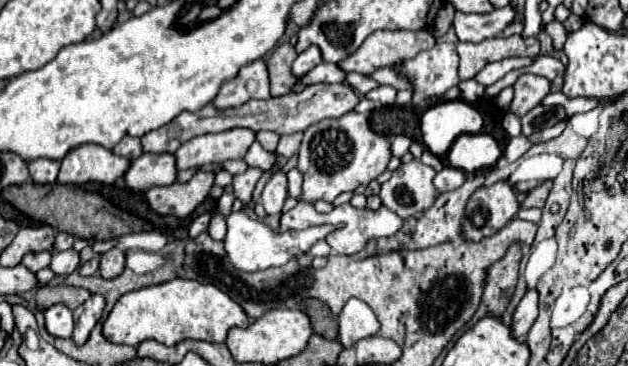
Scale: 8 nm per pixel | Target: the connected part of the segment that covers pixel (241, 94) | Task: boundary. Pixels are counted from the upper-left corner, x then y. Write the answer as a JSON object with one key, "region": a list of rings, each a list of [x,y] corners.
{"region":[[[258,59],[242,67],[232,81],[226,81],[220,87],[220,93],[214,97],[212,105],[222,111],[228,107],[240,107],[250,99],[268,99],[268,97],[270,97],[268,69],[266,63]]]}

